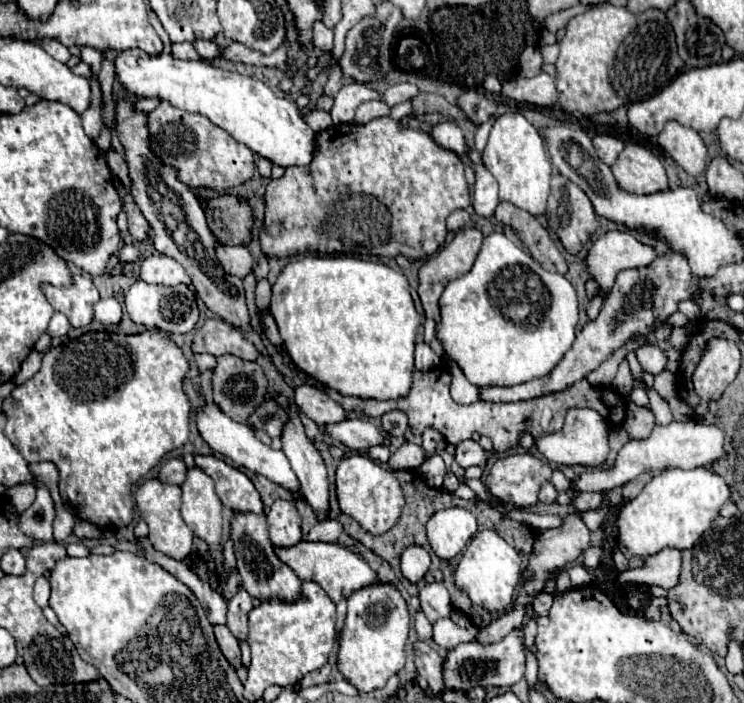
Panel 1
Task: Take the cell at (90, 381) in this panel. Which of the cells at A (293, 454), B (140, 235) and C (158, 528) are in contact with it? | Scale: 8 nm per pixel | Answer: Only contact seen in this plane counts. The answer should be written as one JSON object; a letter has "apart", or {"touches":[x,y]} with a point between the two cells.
{"A":"apart","B":"apart","C":{"touches":[133,499]}}

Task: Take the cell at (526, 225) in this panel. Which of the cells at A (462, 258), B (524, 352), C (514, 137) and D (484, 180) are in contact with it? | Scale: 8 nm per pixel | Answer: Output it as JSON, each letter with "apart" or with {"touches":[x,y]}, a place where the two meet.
{"A":"apart","B":{"touches":[543,266]},"C":{"touches":[519,207]},"D":{"touches":[495,209]}}

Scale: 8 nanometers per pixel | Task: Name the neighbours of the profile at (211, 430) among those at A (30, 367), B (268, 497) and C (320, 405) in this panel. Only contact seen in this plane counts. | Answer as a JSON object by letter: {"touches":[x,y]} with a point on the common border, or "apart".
{"A":"apart","B":{"touches":[267,478]},"C":"apart"}

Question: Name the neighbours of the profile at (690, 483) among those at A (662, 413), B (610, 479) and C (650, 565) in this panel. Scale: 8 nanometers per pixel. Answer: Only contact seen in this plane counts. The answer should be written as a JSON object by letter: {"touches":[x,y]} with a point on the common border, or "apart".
{"A":"apart","B":{"touches":[681,468]},"C":{"touches":[663,548]}}

